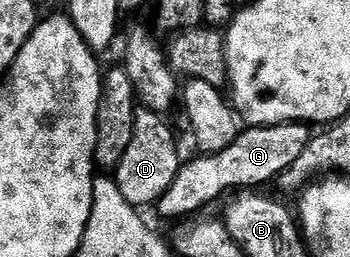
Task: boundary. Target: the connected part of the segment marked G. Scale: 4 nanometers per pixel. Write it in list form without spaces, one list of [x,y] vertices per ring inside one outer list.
[[[304,123],[257,125],[245,128],[243,131],[237,132],[234,143],[230,143],[222,152],[199,155],[200,157],[194,158],[193,161],[185,160],[181,164],[174,183],[170,183],[170,187],[166,189],[166,195],[160,197],[160,200],[156,202],[155,212],[160,212],[164,217],[188,217],[187,219],[192,219],[199,214],[196,213],[199,209],[214,204],[223,193],[248,191],[253,187],[264,187],[260,185],[266,184],[267,181],[275,182],[298,160],[298,155],[302,155],[302,151],[306,151],[306,147],[311,143],[313,136],[313,130]]]

